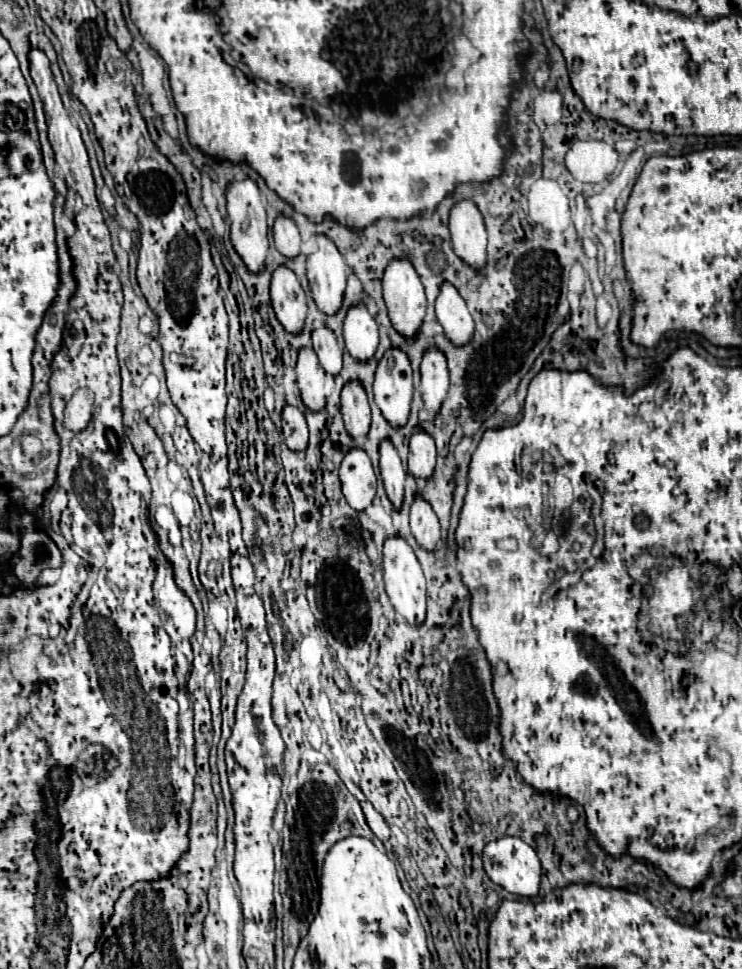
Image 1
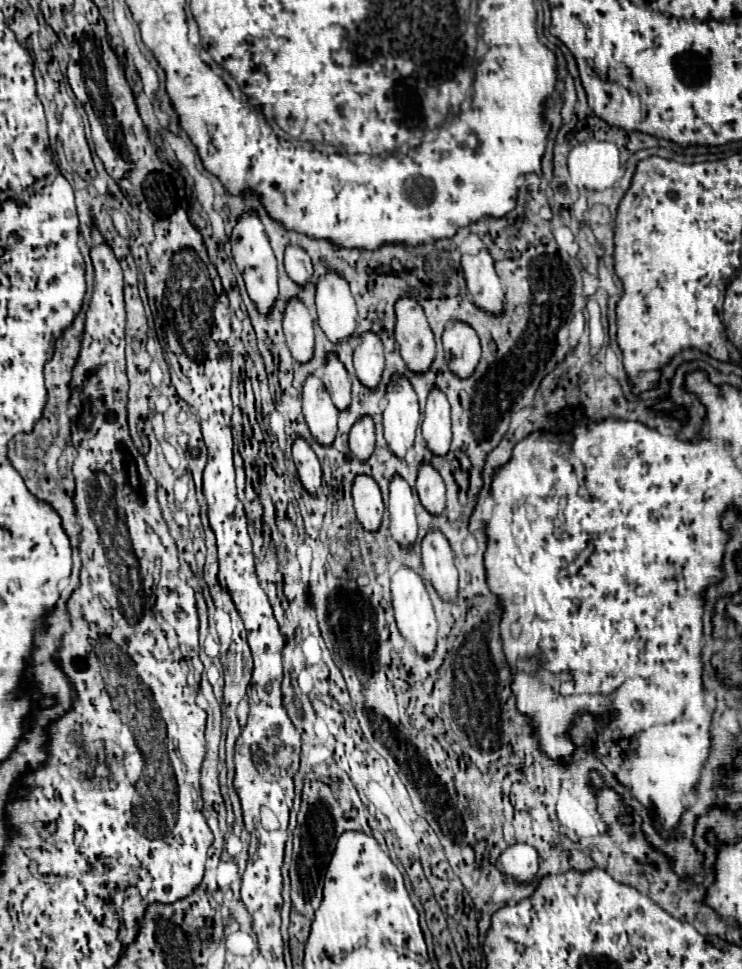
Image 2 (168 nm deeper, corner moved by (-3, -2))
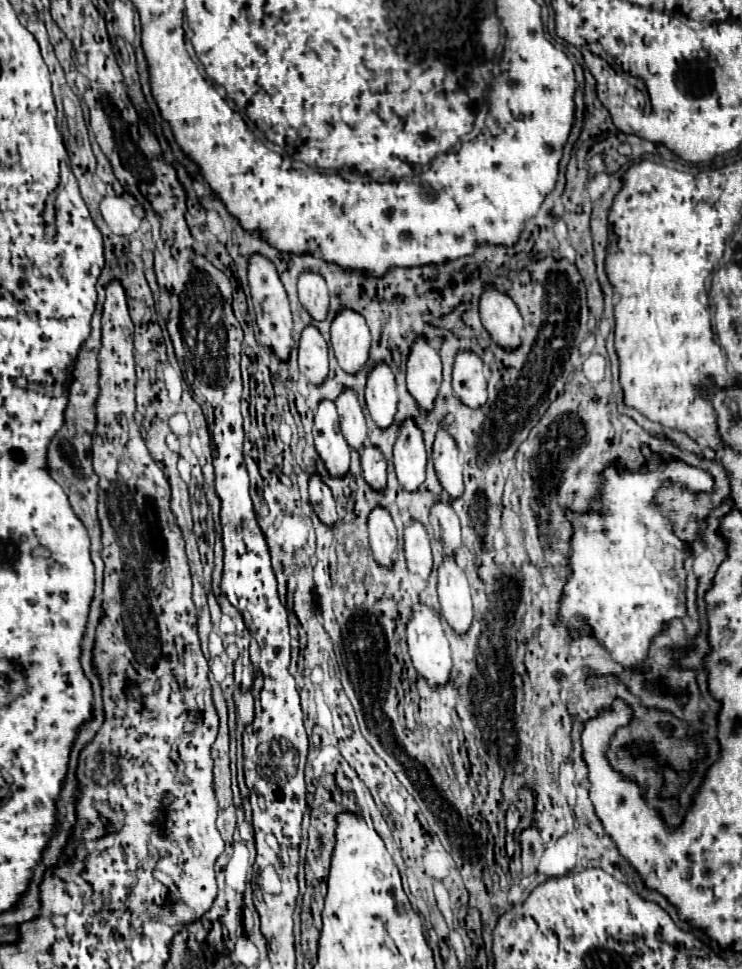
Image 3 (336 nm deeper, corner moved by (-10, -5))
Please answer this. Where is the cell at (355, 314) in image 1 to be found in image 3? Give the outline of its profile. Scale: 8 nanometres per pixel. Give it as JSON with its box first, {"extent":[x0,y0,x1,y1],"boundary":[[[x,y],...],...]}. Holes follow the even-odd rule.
{"extent":[365,363,397,429],"boundary":[[[375,363],[375,367],[369,371],[365,399],[367,409],[377,427],[381,429],[389,427],[393,415],[397,413],[397,391],[395,391],[395,375],[387,367],[387,363]]]}

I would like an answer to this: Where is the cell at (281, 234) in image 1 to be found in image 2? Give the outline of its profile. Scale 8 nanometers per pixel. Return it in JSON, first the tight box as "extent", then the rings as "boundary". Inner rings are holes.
{"extent":[284,246,314,286],"boundary":[[[288,246],[288,248],[286,248],[286,256],[284,256],[284,264],[286,264],[288,276],[290,276],[298,286],[306,286],[306,284],[310,282],[314,270],[312,270],[310,256],[308,256],[302,248]]]}

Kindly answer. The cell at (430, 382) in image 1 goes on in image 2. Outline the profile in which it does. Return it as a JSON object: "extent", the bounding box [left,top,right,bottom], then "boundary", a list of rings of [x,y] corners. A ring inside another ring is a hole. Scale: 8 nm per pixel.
{"extent":[422,390,452,456],"boundary":[[[432,390],[426,402],[422,434],[428,450],[434,456],[446,456],[450,450],[452,430],[450,430],[450,404],[440,390]]]}

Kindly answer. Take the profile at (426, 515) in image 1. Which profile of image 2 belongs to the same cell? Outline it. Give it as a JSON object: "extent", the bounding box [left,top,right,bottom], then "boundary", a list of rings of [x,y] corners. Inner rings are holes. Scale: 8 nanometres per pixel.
{"extent":[422,530,458,602],"boundary":[[[432,530],[422,540],[422,566],[424,572],[444,602],[456,600],[458,594],[458,570],[454,566],[454,552],[446,536]]]}

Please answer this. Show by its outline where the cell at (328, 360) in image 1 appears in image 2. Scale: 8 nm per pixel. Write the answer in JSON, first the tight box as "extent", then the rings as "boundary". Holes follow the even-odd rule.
{"extent":[324,356,350,412],"boundary":[[[328,356],[324,366],[324,384],[328,394],[332,396],[334,406],[344,412],[350,406],[350,376],[346,368],[336,360],[336,356]]]}

